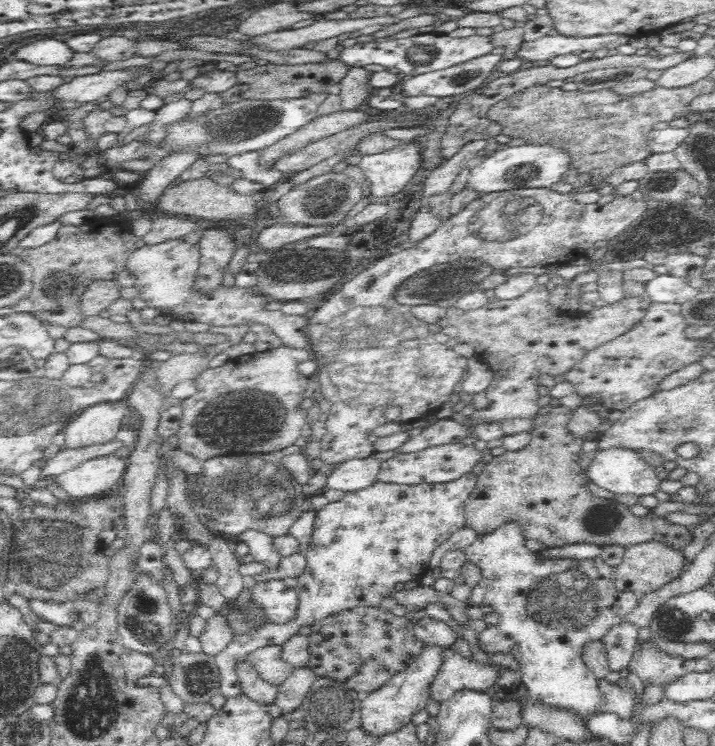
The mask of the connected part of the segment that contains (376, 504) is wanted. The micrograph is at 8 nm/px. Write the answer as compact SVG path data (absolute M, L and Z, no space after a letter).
M470 472L447 483L396 484L376 481L368 488L346 493L342 499L328 503L317 512L316 522L310 544L303 550L307 558L307 568L297 579L295 587L298 604L294 616L284 624L264 623L252 626L246 632L234 635L230 644L218 654L214 662L218 667L221 680L221 692L224 697L232 697L241 692L238 667L247 662L247 656L257 648L270 644L283 645L303 626L311 626L317 620L338 614L340 611L367 606L378 607L379 604L396 588L396 584L418 583L420 577L434 565L434 552L461 528L466 525L465 504L476 484L477 475Z

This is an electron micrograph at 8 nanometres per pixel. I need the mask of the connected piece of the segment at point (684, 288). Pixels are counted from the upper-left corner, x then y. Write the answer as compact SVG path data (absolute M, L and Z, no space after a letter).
M660 274L644 284L645 294L648 294L652 303L675 303L682 305L691 297L696 297L698 290L690 287L687 280L672 274Z

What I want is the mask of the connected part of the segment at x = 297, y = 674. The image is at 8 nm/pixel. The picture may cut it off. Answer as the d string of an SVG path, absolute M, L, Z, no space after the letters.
M297 668L279 686L276 705L282 711L282 716L289 719L297 708L301 709L315 678L311 668Z

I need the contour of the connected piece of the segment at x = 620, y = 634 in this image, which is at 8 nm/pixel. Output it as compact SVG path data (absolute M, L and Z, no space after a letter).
M624 621L609 629L602 641L606 647L608 672L620 672L623 668L628 668L639 645L638 629Z

